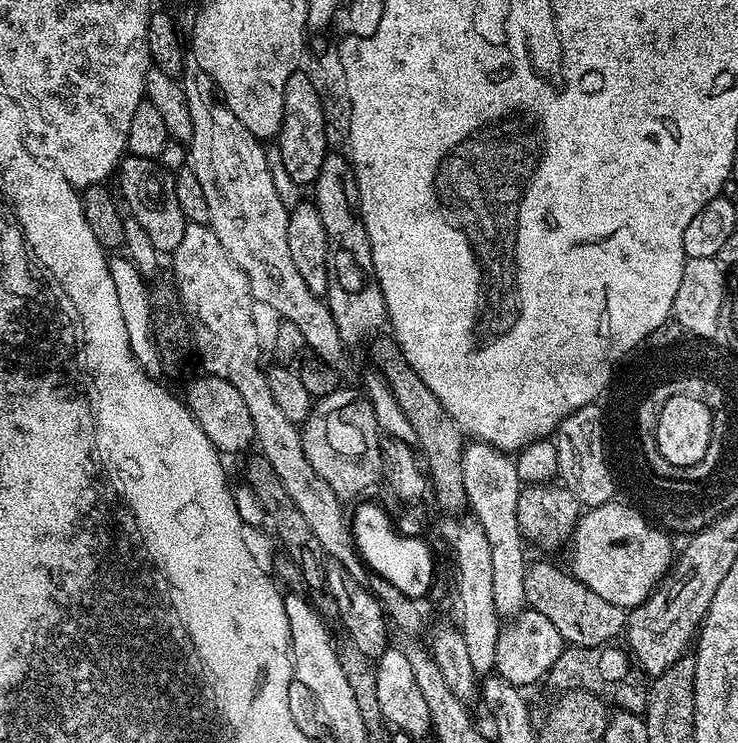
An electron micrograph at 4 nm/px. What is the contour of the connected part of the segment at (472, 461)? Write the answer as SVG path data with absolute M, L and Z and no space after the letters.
M468 442L464 445L462 454L462 476L464 478L464 489L468 495L467 507L471 515L481 524L486 532L487 541L490 542L491 561L494 572L494 606L500 618L516 618L525 611L524 583L529 565L524 564L524 547L526 541L518 526L518 498L522 482L518 478L516 461L509 453L502 452L492 444L483 442Z

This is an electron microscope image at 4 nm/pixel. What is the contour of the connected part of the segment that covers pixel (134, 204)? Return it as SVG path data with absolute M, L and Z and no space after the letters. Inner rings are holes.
M128 154L118 165L119 176L119 195L122 197L123 207L132 211L129 212L131 219L136 220L146 230L160 254L175 252L178 242L182 242L182 234L186 234L186 226L189 223L182 214L182 206L178 206L175 175L160 165L159 159L151 160Z

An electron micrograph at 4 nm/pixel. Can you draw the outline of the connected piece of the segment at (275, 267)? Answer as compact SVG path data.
M196 80L183 81L184 93L190 102L190 114L194 122L194 134L187 145L187 167L198 174L198 183L202 185L202 194L206 194L206 206L210 206L208 224L214 230L218 242L230 254L232 261L244 271L250 282L253 301L257 305L265 304L272 312L277 312L280 320L289 320L298 326L302 333L305 349L316 356L326 366L330 366L340 375L341 381L352 382L356 376L356 368L348 361L349 353L342 342L342 334L338 334L338 322L334 322L334 314L330 314L327 303L321 297L315 296L306 286L302 274L294 267L294 258L290 258L290 241L286 238L286 226L290 209L279 201L278 193L274 190L273 179L267 168L267 154L264 150L256 153L258 141L255 136L234 118L234 114L223 107L208 108L208 100Z

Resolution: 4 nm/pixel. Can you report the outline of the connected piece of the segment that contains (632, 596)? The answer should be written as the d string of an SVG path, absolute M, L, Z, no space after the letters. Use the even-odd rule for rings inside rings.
M608 503L599 504L596 508L588 508L587 511L581 515L580 521L576 523L576 531L572 533L572 539L570 541L570 547L572 547L572 568L570 567L571 575L575 576L577 580L584 583L590 590L594 590L594 594L598 594L598 598L606 598L608 602L614 602L618 606L622 606L625 610L631 610L639 606L643 600L647 600L653 592L656 591L661 580L668 575L673 563L674 552L672 556L672 541L673 537L666 533L659 531L658 533L652 533L652 528L648 528L644 525L644 520L629 512L624 512L624 508L619 506L610 506Z

